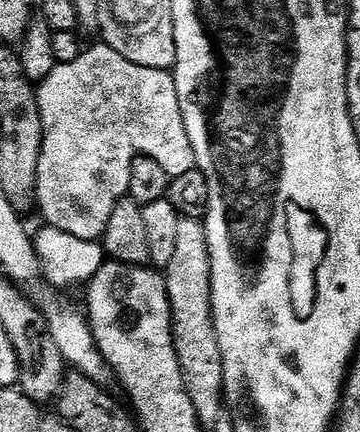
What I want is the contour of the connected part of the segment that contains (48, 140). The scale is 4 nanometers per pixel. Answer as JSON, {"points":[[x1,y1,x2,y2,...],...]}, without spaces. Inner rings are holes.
{"points":[[97,44,91,50,83,49,78,59,72,63,60,63,55,65,54,71,37,87,38,107,40,108,40,120,42,121,42,151,40,152,40,164,38,165,38,188,36,191,37,209,42,209,45,221,51,226,60,228,60,232,68,232,68,236,78,236,80,240,98,240,106,232,108,220,112,220,112,208,128,195,128,176,132,168,132,160,136,157,151,158,168,172,168,176,184,176,184,172,195,169,192,144,188,140,188,132,184,128,184,116,180,112,180,100,176,96,176,84,174,75,168,70,156,68,144,68,140,64,132,64,120,52,105,44]]}

